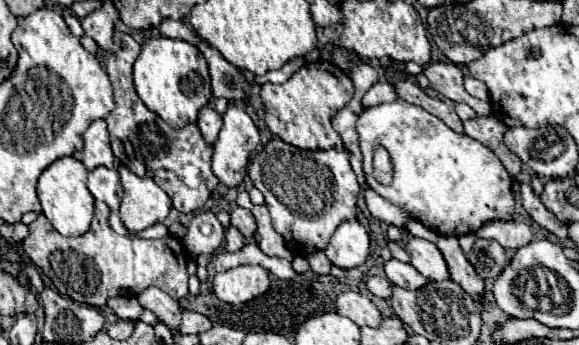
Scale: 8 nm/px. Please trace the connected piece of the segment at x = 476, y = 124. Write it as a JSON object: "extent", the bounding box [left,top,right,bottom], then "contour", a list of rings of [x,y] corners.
{"extent":[464,114,522,178],"contour":[[[490,114],[490,116],[476,116],[472,120],[466,120],[464,122],[464,132],[478,140],[480,144],[488,146],[498,158],[500,162],[504,164],[504,168],[508,170],[510,178],[516,178],[520,174],[520,168],[522,168],[522,162],[520,158],[504,144],[504,132],[508,130],[508,126],[496,116],[496,114]]]}

